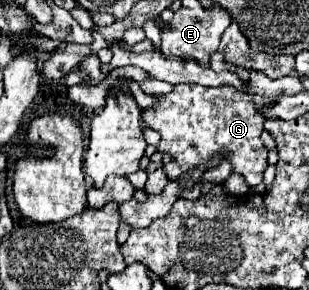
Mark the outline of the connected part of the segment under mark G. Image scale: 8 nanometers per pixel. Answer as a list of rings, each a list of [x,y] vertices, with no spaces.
[[[176,84],[170,94],[162,94],[160,98],[162,104],[144,110],[144,120],[162,136],[156,150],[164,154],[168,178],[178,180],[182,172],[198,168],[198,174],[194,174],[190,186],[186,188],[190,190],[202,178],[204,164],[210,160],[210,156],[220,154],[224,148],[224,158],[232,162],[234,172],[246,178],[248,186],[258,186],[264,180],[268,150],[264,148],[260,134],[266,118],[258,112],[258,106],[274,104],[278,98],[252,96],[234,86],[204,88],[198,84]]]

